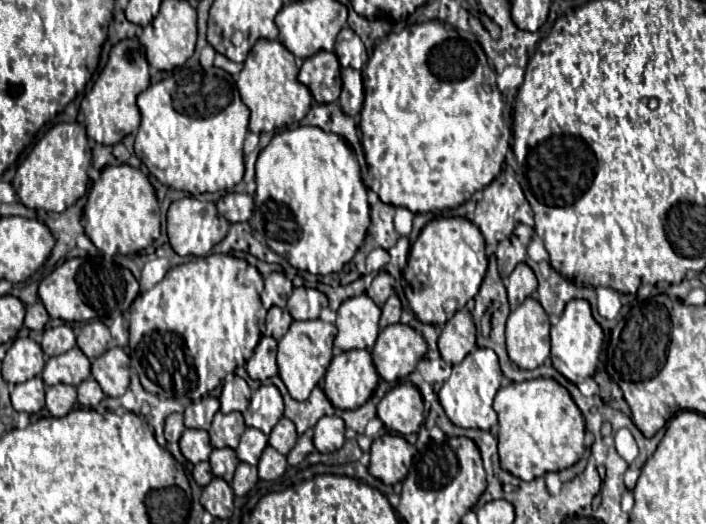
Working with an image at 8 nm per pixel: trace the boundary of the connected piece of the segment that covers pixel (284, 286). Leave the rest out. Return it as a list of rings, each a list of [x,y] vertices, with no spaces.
[[[272,272],[264,279],[264,291],[262,291],[262,305],[270,309],[272,305],[276,307],[286,307],[286,301],[292,293],[292,281],[288,281],[282,272]]]

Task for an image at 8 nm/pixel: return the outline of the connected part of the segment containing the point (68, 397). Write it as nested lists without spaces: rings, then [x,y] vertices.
[[[54,385],[46,387],[46,407],[54,417],[64,417],[76,403],[76,387],[72,385]]]

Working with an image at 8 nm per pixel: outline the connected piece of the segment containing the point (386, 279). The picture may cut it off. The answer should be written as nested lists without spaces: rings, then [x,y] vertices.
[[[386,271],[378,273],[372,281],[372,285],[366,289],[366,295],[376,303],[376,305],[382,305],[390,295],[394,293],[394,277]]]

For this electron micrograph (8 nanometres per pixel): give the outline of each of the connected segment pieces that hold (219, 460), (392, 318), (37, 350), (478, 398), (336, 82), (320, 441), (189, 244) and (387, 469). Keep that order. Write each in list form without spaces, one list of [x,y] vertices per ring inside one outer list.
[[[224,447],[224,449],[214,449],[210,453],[210,465],[212,465],[212,473],[224,481],[232,481],[234,477],[234,471],[236,471],[236,465],[238,465],[238,457],[236,457],[236,451],[230,449],[230,447]]]
[[[392,295],[384,305],[382,305],[382,317],[380,317],[380,327],[388,327],[392,323],[400,321],[400,313],[402,313],[402,305],[398,295]]]
[[[18,337],[6,351],[6,357],[2,359],[2,377],[12,385],[24,383],[40,375],[42,369],[44,369],[42,347],[30,337]]]
[[[476,347],[472,353],[468,353],[464,357],[462,363],[454,365],[450,379],[438,391],[440,405],[444,407],[448,419],[454,425],[466,427],[466,429],[484,429],[484,431],[488,431],[490,427],[494,427],[498,423],[496,411],[492,409],[492,399],[494,399],[496,391],[500,389],[500,381],[502,381],[502,371],[500,371],[496,353],[492,349]]]
[[[320,51],[308,59],[300,67],[298,81],[304,83],[318,103],[332,103],[340,95],[340,63],[334,53]]]
[[[338,415],[322,417],[314,425],[314,447],[320,453],[332,453],[344,445],[344,421]]]
[[[184,197],[178,201],[172,201],[168,209],[168,239],[172,249],[178,255],[196,255],[204,257],[210,253],[210,249],[220,243],[228,233],[230,223],[218,213],[216,205],[212,201],[198,201],[194,197]]]
[[[384,433],[372,443],[368,471],[386,485],[394,485],[406,477],[412,457],[414,447],[404,437]]]

